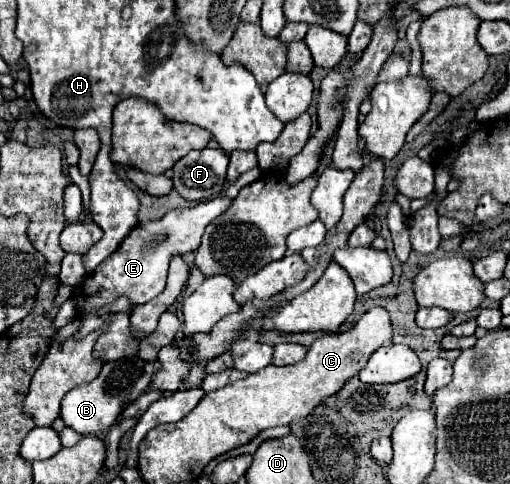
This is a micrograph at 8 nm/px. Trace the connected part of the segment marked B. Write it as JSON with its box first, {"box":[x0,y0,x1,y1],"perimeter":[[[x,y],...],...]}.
{"box":[61,356,157,436],"perimeter":[[[129,356],[129,358],[105,362],[95,380],[75,386],[63,398],[61,418],[63,418],[65,426],[73,428],[81,436],[105,432],[107,428],[111,428],[119,420],[121,412],[151,386],[151,376],[155,370],[157,370],[157,362],[145,362],[139,356]]]}

